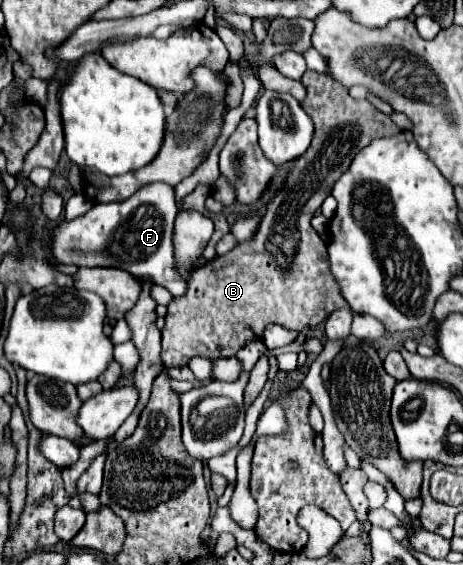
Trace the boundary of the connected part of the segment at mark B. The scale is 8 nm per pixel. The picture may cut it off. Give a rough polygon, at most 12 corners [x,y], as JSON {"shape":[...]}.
{"shape":[[307,70],[313,142],[167,306],[165,368],[347,306],[311,216],[399,126]]}

